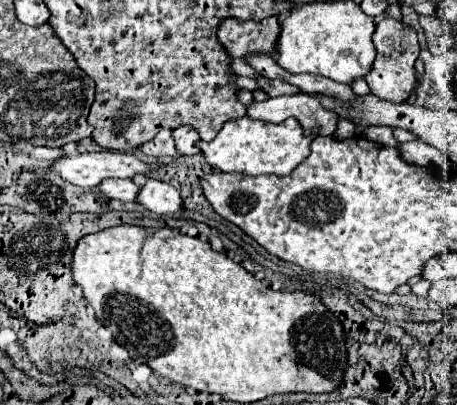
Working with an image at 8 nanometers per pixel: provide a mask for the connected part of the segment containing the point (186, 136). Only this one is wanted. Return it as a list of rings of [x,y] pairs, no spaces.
[[[179,126],[173,130],[173,140],[175,146],[181,154],[197,154],[197,142],[199,142],[199,134],[193,126]]]

